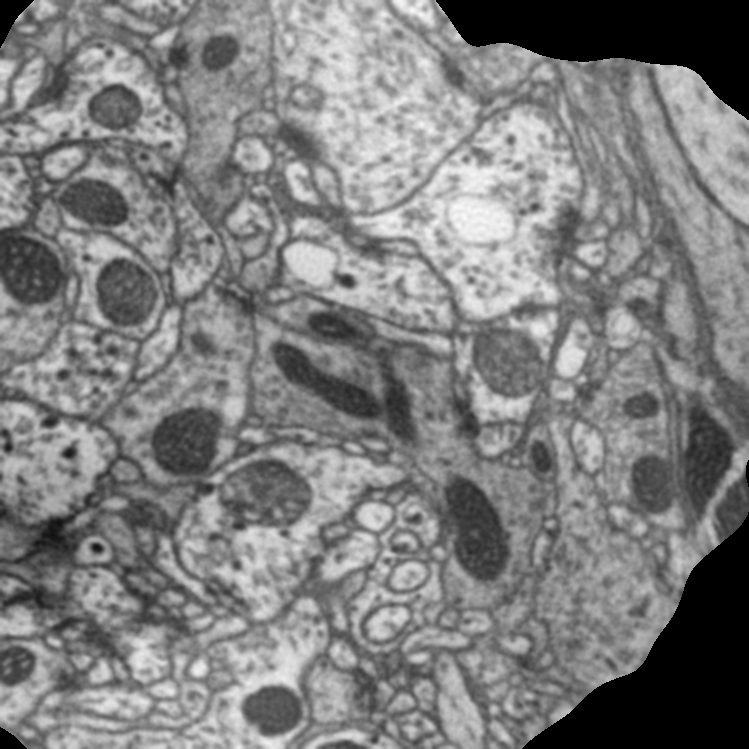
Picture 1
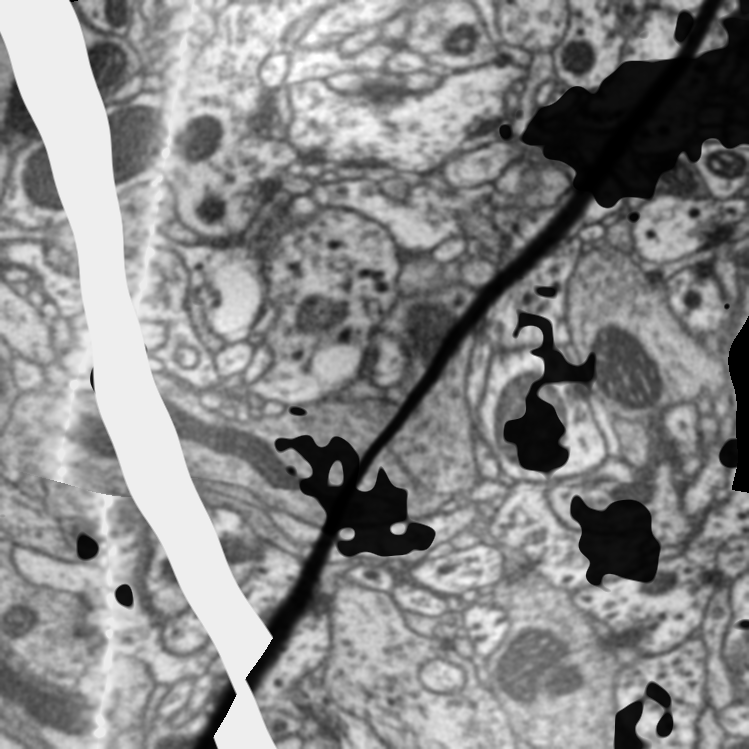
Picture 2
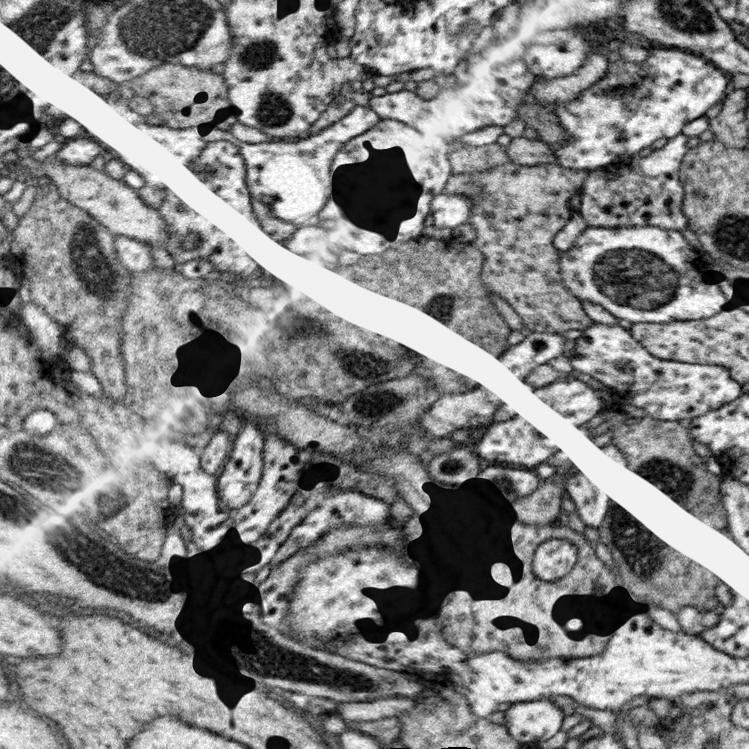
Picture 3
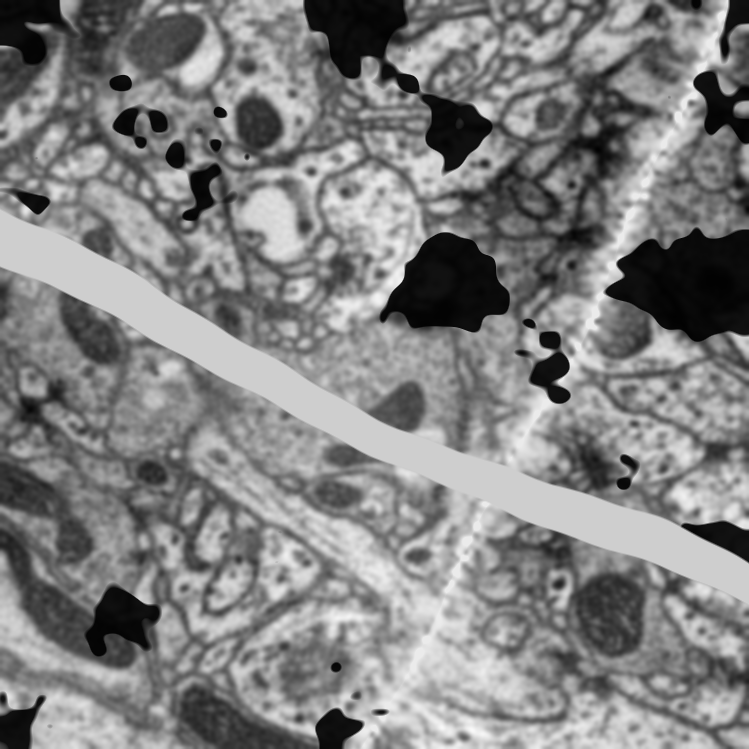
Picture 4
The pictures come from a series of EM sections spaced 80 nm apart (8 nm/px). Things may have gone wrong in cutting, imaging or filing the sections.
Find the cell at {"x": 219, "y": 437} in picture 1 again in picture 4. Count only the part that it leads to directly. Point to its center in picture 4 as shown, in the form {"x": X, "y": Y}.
{"x": 501, "y": 273}

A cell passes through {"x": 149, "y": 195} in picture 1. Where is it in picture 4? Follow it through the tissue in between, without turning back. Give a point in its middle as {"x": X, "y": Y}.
{"x": 713, "y": 403}

